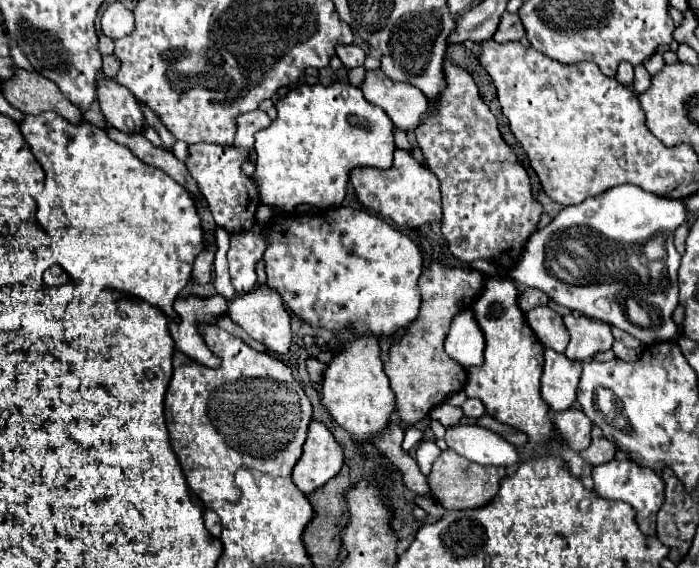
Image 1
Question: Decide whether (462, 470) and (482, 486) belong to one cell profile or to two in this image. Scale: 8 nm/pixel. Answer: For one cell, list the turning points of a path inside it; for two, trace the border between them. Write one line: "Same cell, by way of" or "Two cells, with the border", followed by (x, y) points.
Same cell, by way of (469, 481)

